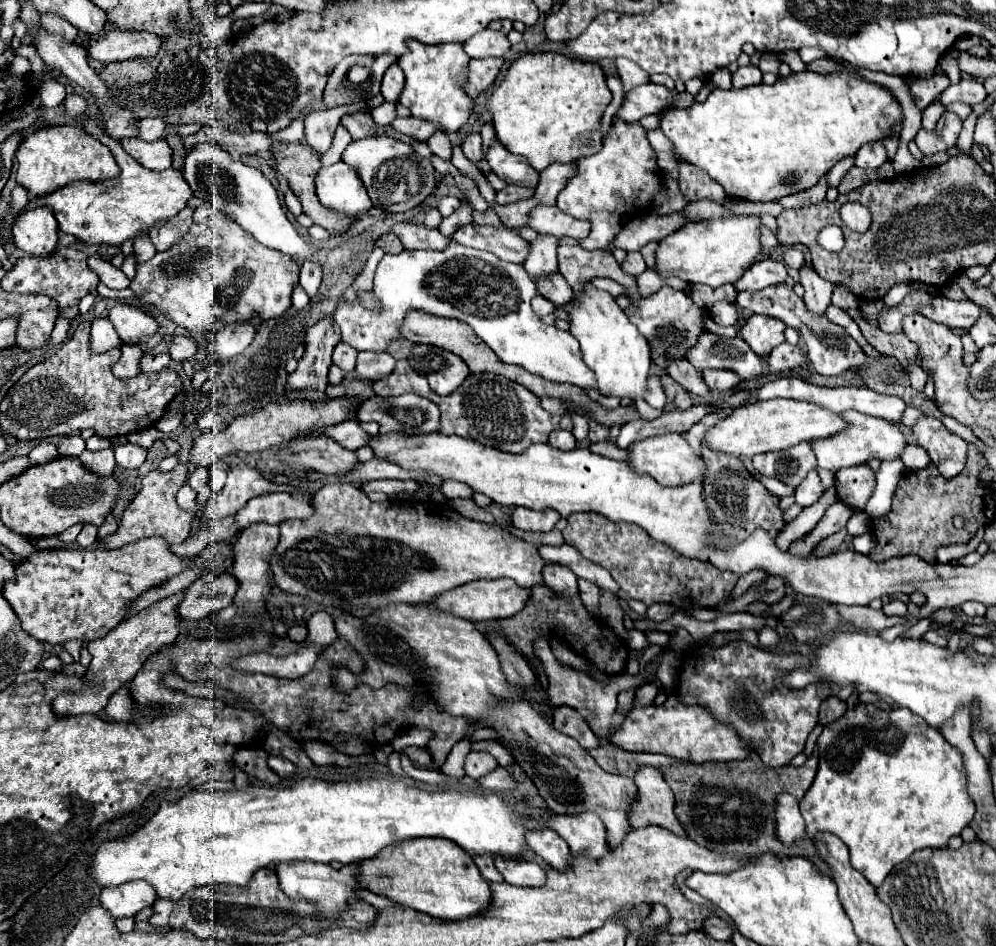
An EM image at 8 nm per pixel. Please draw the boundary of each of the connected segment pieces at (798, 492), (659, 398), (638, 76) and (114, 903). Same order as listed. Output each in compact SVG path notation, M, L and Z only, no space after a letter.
M811 469L811 473L803 479L803 483L795 489L795 503L799 503L799 505L803 505L803 507L807 507L807 505L813 505L821 495L823 495L823 491L825 491L825 487L823 487L823 483L821 483L821 479L819 479L819 473L817 473L817 469Z
M649 377L647 379L647 395L645 395L645 401L655 407L655 409L663 409L665 403L667 403L667 397L665 397L665 391L663 391L663 385L661 385L661 379L659 377Z
M621 57L617 59L617 73L619 73L621 81L623 81L623 95L627 95L631 89L651 81L651 77L639 65L635 65L633 61L621 59Z
M129 881L121 887L103 889L101 905L115 917L131 917L157 901L157 893L147 881Z

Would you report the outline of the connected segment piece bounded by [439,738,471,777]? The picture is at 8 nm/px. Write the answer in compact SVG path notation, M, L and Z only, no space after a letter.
M465 738L457 742L448 754L440 771L451 777L463 777L465 775L465 758L470 752L471 739Z

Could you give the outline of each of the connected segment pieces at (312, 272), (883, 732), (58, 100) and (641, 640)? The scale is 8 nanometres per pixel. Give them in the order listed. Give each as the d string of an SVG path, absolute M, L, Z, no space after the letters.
M307 259L303 265L301 265L301 275L299 275L299 283L305 287L307 295L313 297L319 289L319 283L321 283L321 265L313 259Z
M857 695L847 701L847 713L839 721L829 723L819 735L819 771L799 805L807 835L833 833L843 839L851 855L851 865L873 887L879 887L887 873L915 851L945 847L951 837L959 835L971 823L975 807L965 789L967 779L963 777L961 755L939 731L931 729L923 717L909 709L901 707L885 713L873 705L855 705L855 699Z
M45 81L39 89L39 99L45 107L59 107L63 103L65 87L59 81Z
M633 629L629 631L629 639L627 639L627 645L631 651L639 651L639 649L645 649L647 647L647 639L645 639L645 633Z

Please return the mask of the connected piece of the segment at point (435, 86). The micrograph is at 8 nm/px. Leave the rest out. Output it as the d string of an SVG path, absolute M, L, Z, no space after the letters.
M407 41L407 53L399 57L397 65L405 73L405 89L399 103L411 109L413 117L429 119L439 123L441 131L457 131L467 123L473 111L473 99L459 87L467 83L467 65L469 57L463 51L461 43L443 43L443 45L423 45L419 41Z

